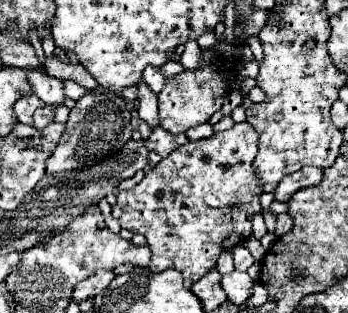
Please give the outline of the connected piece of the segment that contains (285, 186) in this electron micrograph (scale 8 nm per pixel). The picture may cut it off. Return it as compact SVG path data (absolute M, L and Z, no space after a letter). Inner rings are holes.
M304 167L300 171L284 177L280 181L280 185L276 187L274 195L276 195L278 201L288 201L292 197L292 193L296 193L300 189L306 189L306 187L318 185L322 181L322 177L324 177L324 173L322 173L320 167Z

